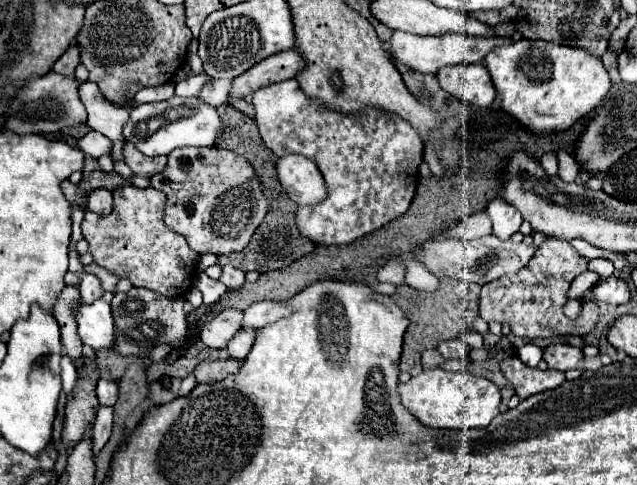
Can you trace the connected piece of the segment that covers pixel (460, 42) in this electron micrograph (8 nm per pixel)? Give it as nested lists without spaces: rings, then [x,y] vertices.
[[[393,31],[391,39],[387,41],[387,51],[389,51],[389,55],[391,55],[391,59],[395,63],[401,63],[401,65],[405,65],[405,67],[409,67],[413,71],[419,71],[419,73],[433,73],[435,75],[445,65],[477,63],[493,47],[510,43],[512,43],[510,37],[475,39],[471,35],[461,35],[461,33],[447,33],[447,35],[441,35],[441,37],[421,37],[421,35],[411,35],[411,33],[403,33],[403,31]]]

